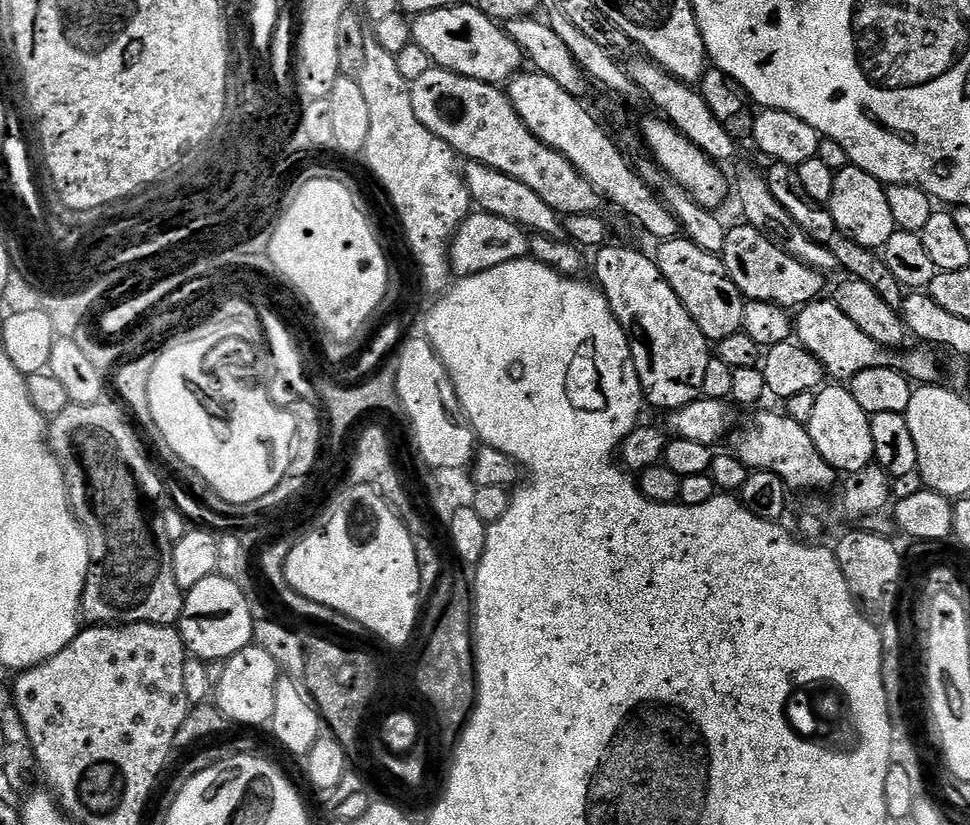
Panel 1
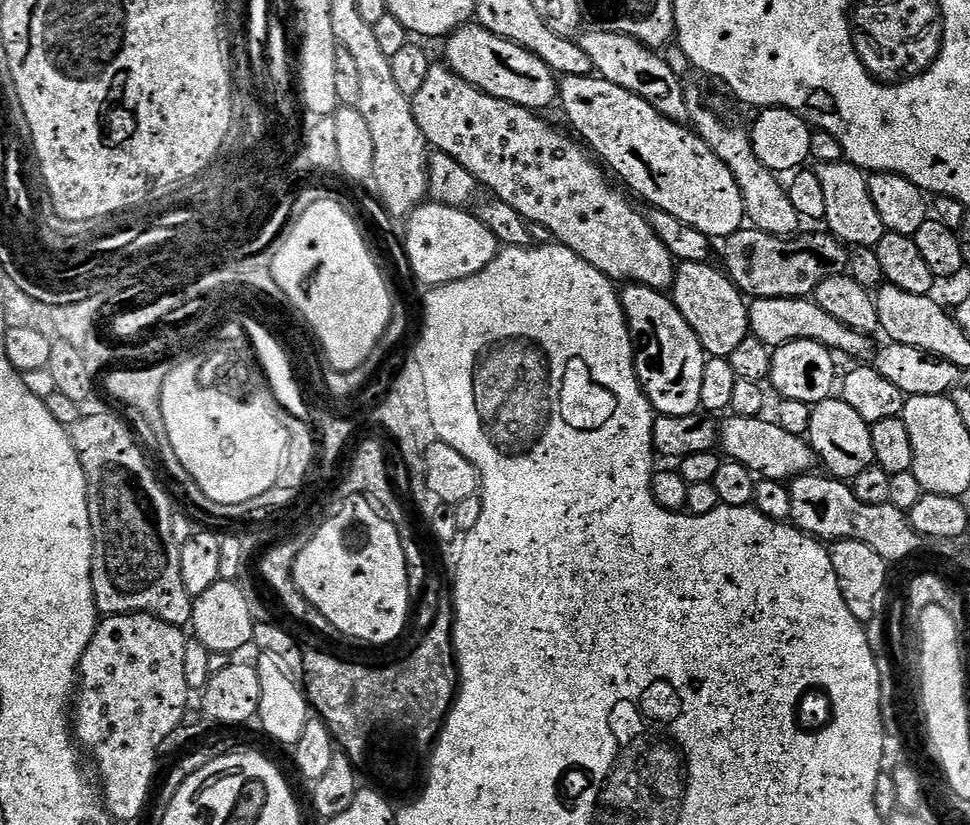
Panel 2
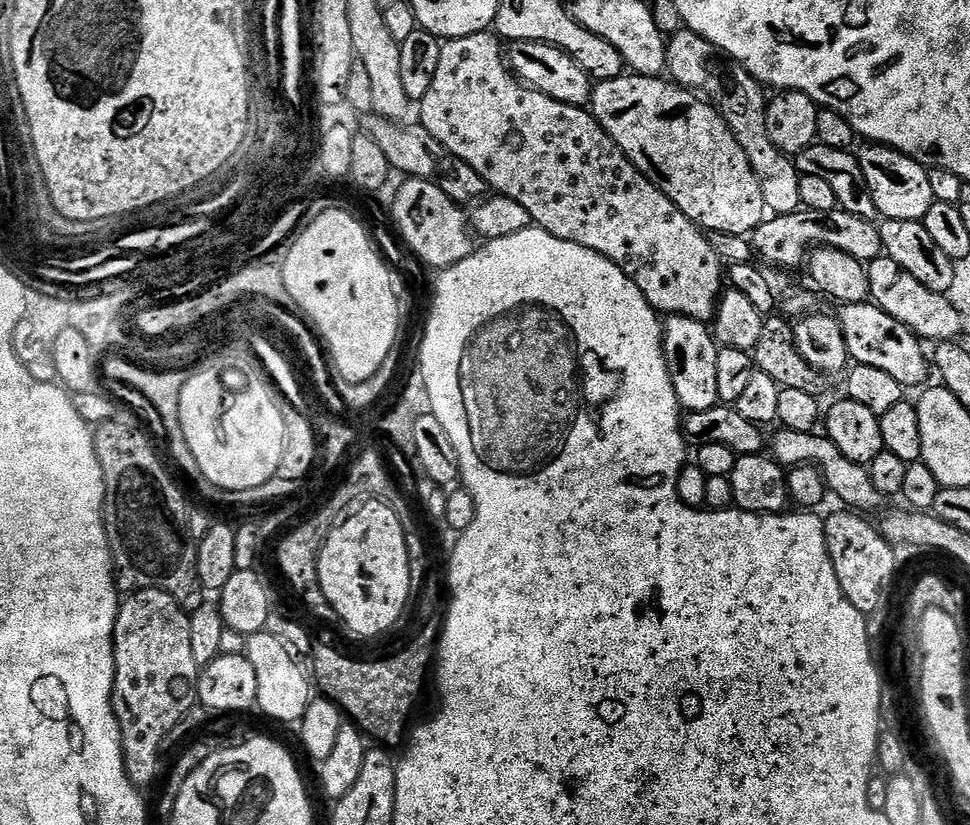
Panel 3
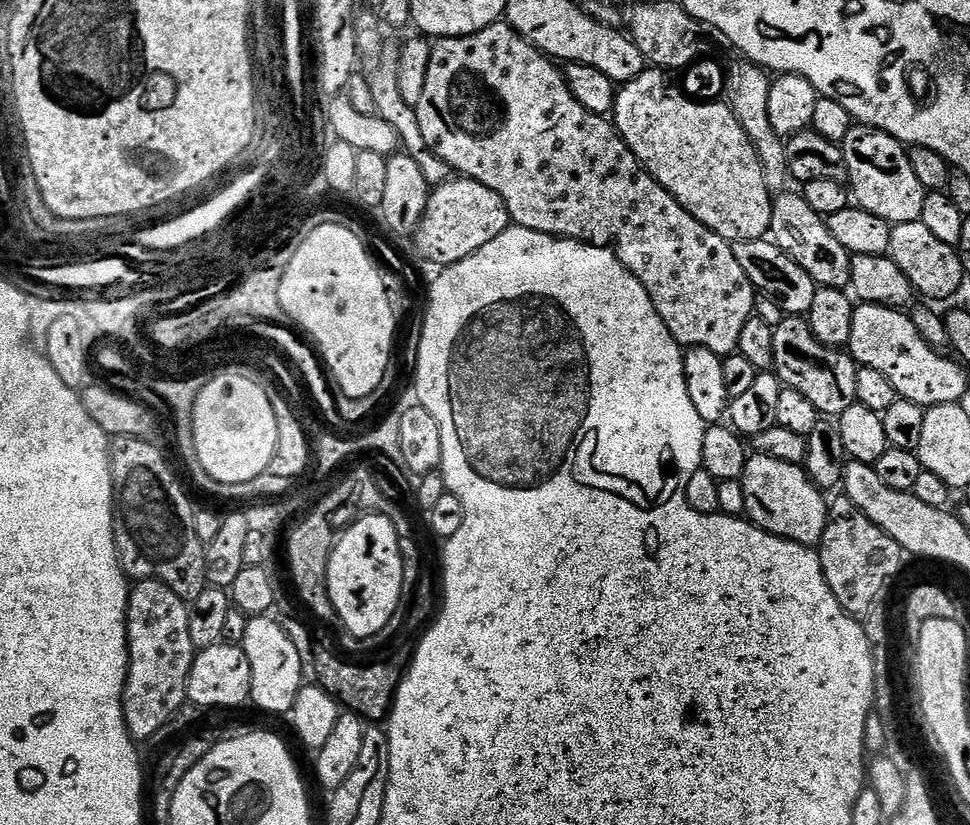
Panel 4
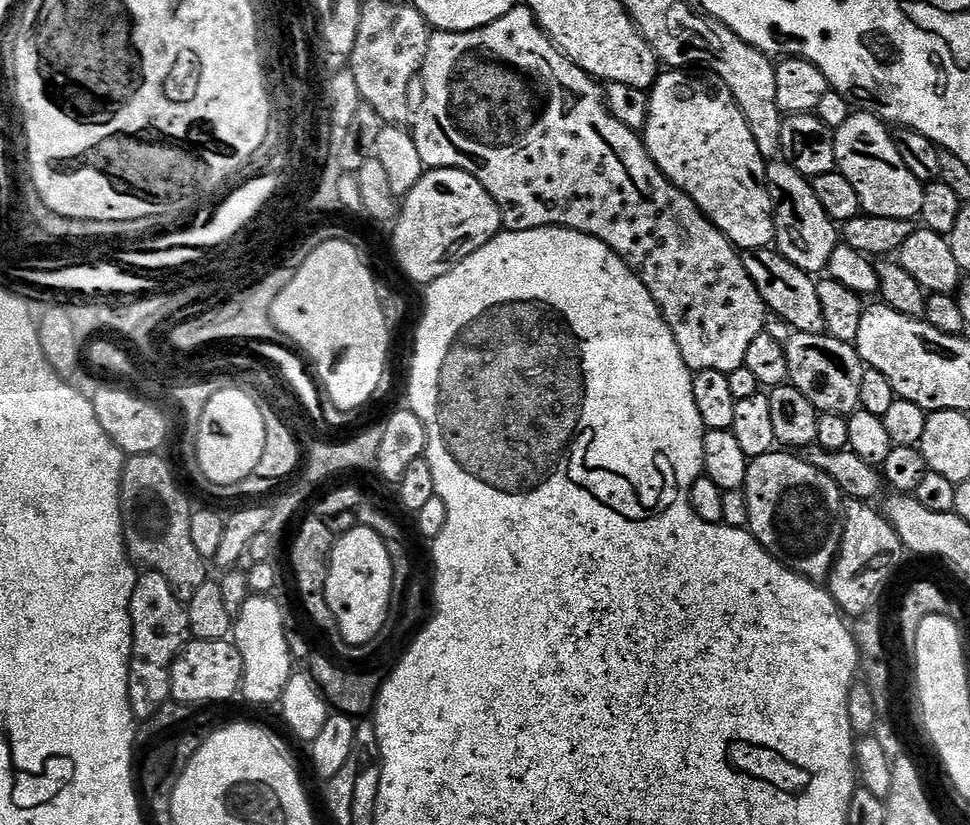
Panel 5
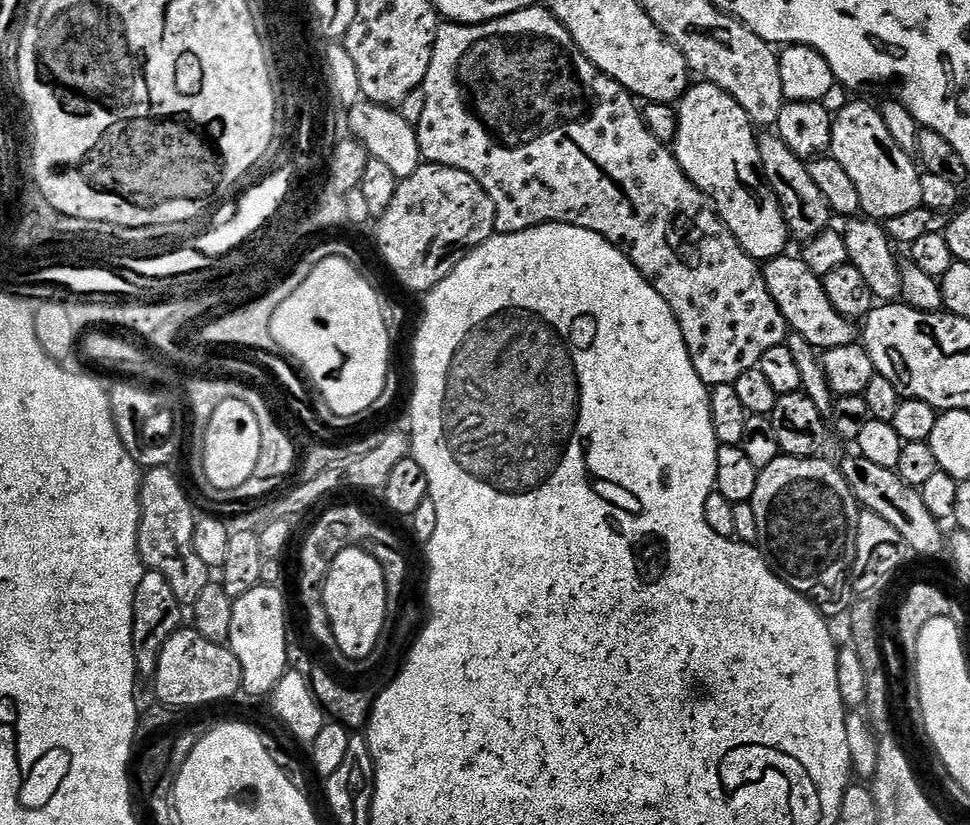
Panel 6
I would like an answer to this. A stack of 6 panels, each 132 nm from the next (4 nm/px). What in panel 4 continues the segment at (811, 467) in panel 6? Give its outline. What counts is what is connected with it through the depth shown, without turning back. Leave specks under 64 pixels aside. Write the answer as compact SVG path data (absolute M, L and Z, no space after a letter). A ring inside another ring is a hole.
M749 455L744 474L739 479L746 494L746 516L764 532L790 542L809 546L819 545L828 521L829 501L817 488L803 467L790 462L778 462L778 458Z

